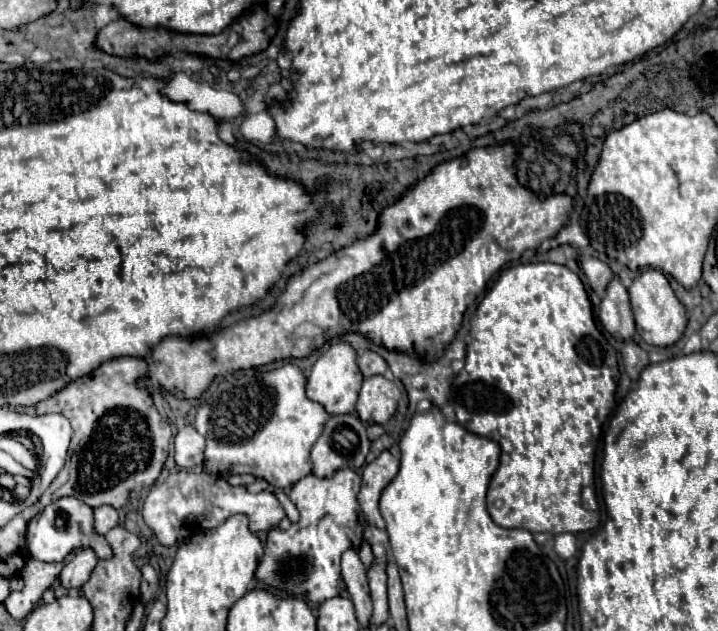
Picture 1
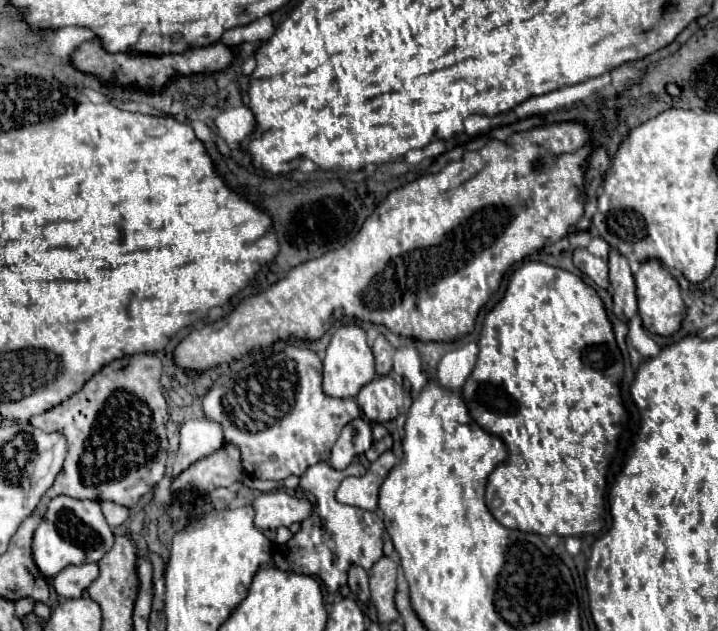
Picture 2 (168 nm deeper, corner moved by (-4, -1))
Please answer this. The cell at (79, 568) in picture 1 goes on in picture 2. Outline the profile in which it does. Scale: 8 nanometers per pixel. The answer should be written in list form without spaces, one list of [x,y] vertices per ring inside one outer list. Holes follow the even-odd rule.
[[[85,563],[79,567],[69,565],[53,579],[53,587],[57,595],[65,599],[77,599],[83,595],[83,591],[91,585],[95,577],[97,577],[97,563]]]

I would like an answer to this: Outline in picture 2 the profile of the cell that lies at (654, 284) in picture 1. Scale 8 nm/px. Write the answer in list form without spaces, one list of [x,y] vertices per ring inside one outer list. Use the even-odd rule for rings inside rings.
[[[647,259],[641,263],[639,271],[635,273],[635,283],[637,283],[637,301],[639,301],[639,315],[643,319],[643,327],[663,337],[673,335],[681,327],[681,321],[685,317],[685,303],[681,299],[677,281],[661,265],[661,261]]]

